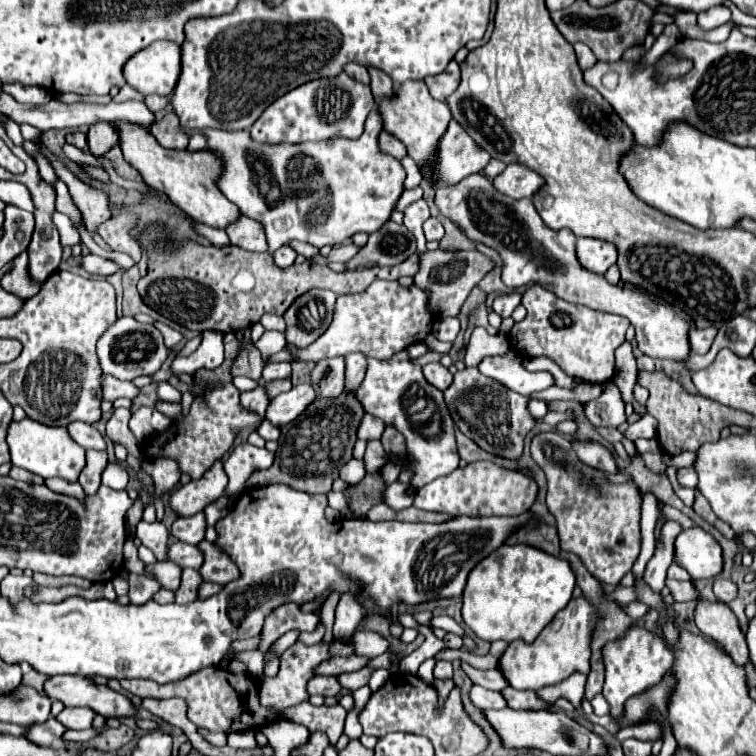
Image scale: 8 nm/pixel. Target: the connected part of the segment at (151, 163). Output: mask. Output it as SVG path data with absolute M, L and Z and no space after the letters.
M116 120L114 128L118 130L118 138L120 138L118 142L124 160L140 172L142 180L150 188L164 192L174 206L178 206L182 212L192 216L196 222L214 228L226 228L230 222L234 222L240 216L238 206L228 202L228 198L224 198L224 194L214 182L220 174L220 160L210 150L202 150L202 152L166 150L156 142L156 138L152 138L152 134L146 128L124 120Z

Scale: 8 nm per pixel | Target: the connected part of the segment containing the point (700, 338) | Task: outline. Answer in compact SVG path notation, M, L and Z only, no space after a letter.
M692 328L690 330L690 346L692 346L692 352L694 354L706 354L716 338L718 330L716 328Z

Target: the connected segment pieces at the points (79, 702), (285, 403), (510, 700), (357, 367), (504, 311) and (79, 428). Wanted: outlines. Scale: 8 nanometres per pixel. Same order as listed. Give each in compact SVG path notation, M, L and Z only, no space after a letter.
M50 676L44 682L44 692L48 698L60 700L64 706L86 706L104 718L134 716L136 712L126 696L80 676Z
M298 384L290 392L284 392L270 402L266 410L266 418L276 426L284 426L294 418L298 418L316 398L318 392L314 390L312 384Z
M506 686L500 690L506 704L514 710L546 710L548 704L542 702L536 692L528 692L528 690L516 690L512 686Z
M362 354L346 356L346 386L344 392L356 392L366 374L366 358Z
M506 294L506 296L498 296L496 300L494 300L494 306L492 306L492 310L496 312L496 314L500 314L502 318L508 318L508 316L512 316L512 312L514 312L514 308L520 304L520 294Z
M72 422L68 426L68 432L70 432L72 440L76 444L80 444L84 450L106 450L106 442L104 442L102 434L86 422Z

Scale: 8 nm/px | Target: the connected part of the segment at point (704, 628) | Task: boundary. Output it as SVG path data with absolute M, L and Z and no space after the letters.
M698 596L698 604L694 610L694 622L698 630L718 642L722 650L738 664L748 664L748 648L746 648L746 634L740 630L736 614L730 610L728 604L708 602L706 598Z

